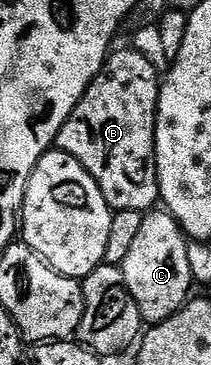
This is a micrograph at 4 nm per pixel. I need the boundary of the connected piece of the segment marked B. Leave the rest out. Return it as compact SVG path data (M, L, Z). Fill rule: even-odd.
M135 48L118 50L109 53L104 67L90 88L86 88L66 124L62 124L55 145L84 165L113 211L147 212L160 202L156 175L156 109L162 78L158 67Z

